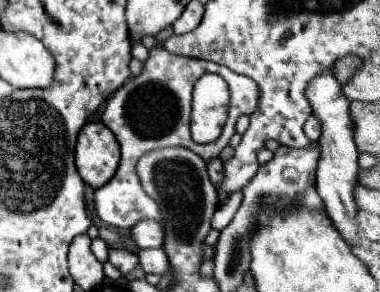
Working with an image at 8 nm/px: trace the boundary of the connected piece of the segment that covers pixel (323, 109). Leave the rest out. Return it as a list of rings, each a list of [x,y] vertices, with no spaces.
[[[333,69],[331,73],[321,73],[319,77],[315,77],[315,81],[311,81],[311,85],[307,85],[307,101],[311,101],[315,119],[321,121],[321,137],[319,137],[321,157],[319,157],[319,167],[317,167],[317,191],[323,197],[323,203],[327,207],[327,213],[335,229],[339,229],[341,237],[349,245],[355,245],[357,207],[353,201],[353,187],[359,173],[359,167],[357,167],[359,153],[353,143],[353,121],[349,115],[349,103],[343,97],[343,85],[337,81]]]

